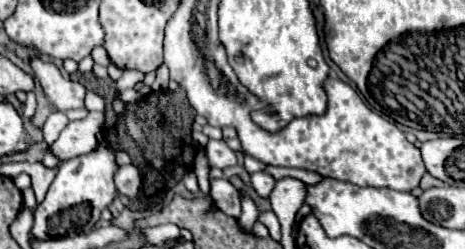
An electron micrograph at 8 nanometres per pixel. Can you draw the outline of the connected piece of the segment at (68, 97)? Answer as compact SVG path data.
M31 56L29 66L31 66L35 78L39 80L45 96L57 110L65 112L71 108L83 108L85 86L81 86L79 82L73 82L69 78L63 78L55 64L45 62L39 56Z

